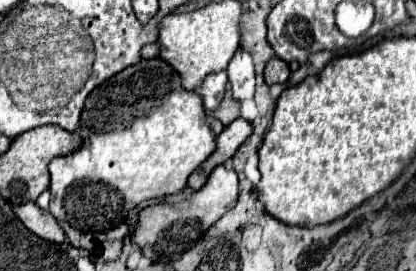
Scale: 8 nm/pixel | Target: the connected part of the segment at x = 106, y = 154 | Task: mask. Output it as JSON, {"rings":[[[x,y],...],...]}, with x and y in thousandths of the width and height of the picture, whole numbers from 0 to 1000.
{"rings":[[[382,214],[339,221],[334,236],[310,244],[238,310],[204,369],[190,443],[190,502],[200,531],[185,561],[123,590],[118,701],[123,768],[151,768],[151,819],[200,856],[248,856],[276,841],[300,819],[305,782],[329,753],[435,708],[454,642],[507,568],[507,554],[517,554],[517,494],[493,450],[478,347],[445,332],[430,273]]]}

